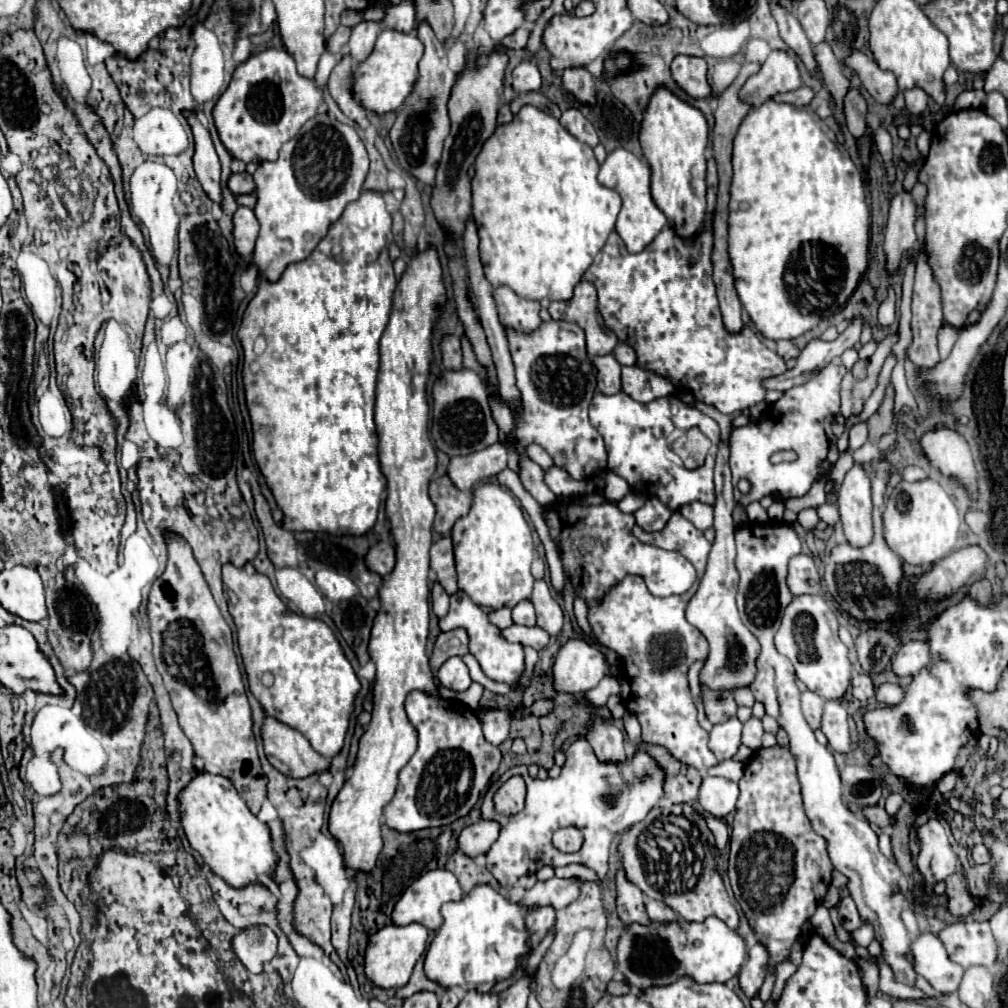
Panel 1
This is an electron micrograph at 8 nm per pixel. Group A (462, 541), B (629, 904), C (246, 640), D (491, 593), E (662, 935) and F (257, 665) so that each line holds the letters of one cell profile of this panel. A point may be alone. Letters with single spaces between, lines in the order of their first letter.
A D
B
C F
E

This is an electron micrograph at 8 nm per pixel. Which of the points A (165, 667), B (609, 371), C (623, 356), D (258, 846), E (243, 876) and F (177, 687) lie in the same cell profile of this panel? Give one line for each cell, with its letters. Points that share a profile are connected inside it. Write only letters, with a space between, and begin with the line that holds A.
A F
B
C
D E

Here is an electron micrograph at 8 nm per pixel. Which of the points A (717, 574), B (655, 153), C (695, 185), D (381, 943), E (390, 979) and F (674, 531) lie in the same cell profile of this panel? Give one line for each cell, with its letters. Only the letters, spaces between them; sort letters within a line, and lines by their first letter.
A
B C
D E
F

